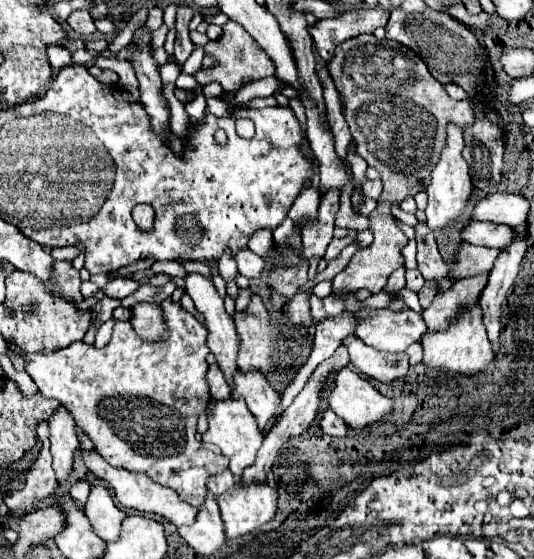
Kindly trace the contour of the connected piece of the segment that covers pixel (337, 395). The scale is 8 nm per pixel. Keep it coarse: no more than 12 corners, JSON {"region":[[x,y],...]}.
{"region":[[344,367],[330,387],[330,409],[350,429],[392,413],[394,401]]}

